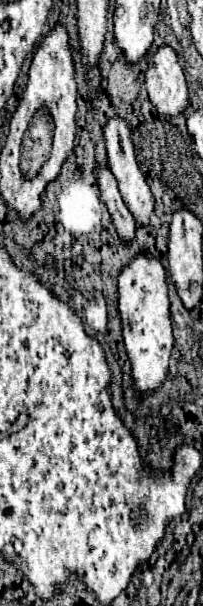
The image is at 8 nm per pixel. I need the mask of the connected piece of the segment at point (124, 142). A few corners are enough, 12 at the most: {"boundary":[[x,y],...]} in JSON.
{"boundary":[[112,117],[104,127],[108,165],[124,203],[150,227],[154,195],[138,167],[130,127]]}

